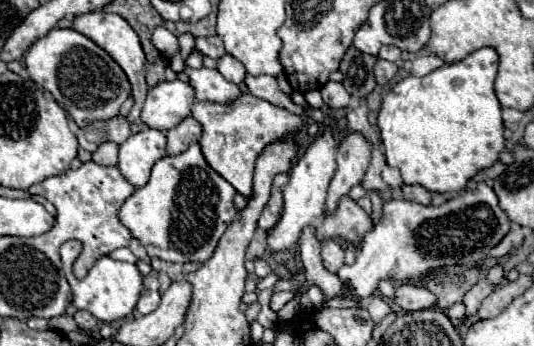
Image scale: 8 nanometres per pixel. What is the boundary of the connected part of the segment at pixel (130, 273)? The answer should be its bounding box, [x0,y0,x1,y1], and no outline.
[61,240,143,322]

